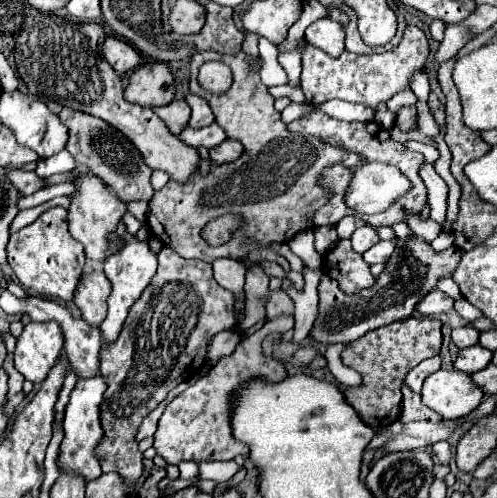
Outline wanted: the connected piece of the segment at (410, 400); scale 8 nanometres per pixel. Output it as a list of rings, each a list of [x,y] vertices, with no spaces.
[[[402,388],[402,404],[400,404],[400,422],[414,422],[414,420],[428,420],[428,422],[440,422],[442,416],[436,414],[434,410],[426,408],[420,402],[420,394],[414,394],[408,388]]]

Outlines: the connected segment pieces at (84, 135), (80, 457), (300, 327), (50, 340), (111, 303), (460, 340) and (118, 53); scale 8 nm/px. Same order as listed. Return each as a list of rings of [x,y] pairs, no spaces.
[[[64,108],[60,114],[60,120],[68,126],[70,130],[70,140],[66,150],[74,156],[74,160],[78,164],[88,166],[88,170],[102,178],[104,184],[108,188],[112,188],[112,192],[124,200],[124,202],[132,202],[132,200],[150,200],[150,196],[154,194],[152,186],[150,186],[150,174],[152,170],[144,164],[140,152],[128,144],[128,140],[120,134],[114,132],[114,128],[110,128],[104,120],[98,120],[90,114],[82,114],[82,112],[74,112],[72,108]]]
[[[94,376],[94,380],[80,380],[70,394],[70,402],[64,414],[64,440],[60,444],[56,466],[72,476],[84,478],[84,482],[96,480],[102,474],[94,448],[98,448],[104,436],[104,430],[100,424],[100,402],[102,402],[104,390],[106,390],[106,382],[100,376]]]
[[[292,252],[282,254],[282,256],[290,262],[290,268],[294,272],[304,274],[304,292],[298,292],[293,285],[286,289],[286,293],[294,300],[294,306],[296,306],[296,310],[294,310],[296,324],[294,324],[292,342],[300,344],[308,336],[308,332],[316,320],[316,314],[318,314],[318,284],[322,278],[322,270],[308,270],[304,266],[304,262]]]
[[[28,322],[16,340],[14,364],[16,370],[30,382],[40,384],[56,364],[64,336],[54,322]]]
[[[126,236],[126,240],[128,240],[126,248],[120,250],[118,254],[110,256],[104,262],[104,274],[112,284],[112,292],[108,296],[108,316],[100,324],[104,344],[112,344],[112,342],[118,340],[118,334],[122,330],[122,324],[124,324],[124,320],[128,316],[130,306],[142,296],[144,288],[150,284],[150,280],[152,280],[152,276],[156,274],[156,268],[158,268],[158,260],[150,252],[150,248],[146,248],[146,242],[138,242],[134,236]]]
[[[462,326],[462,328],[454,328],[454,330],[452,330],[452,342],[454,342],[460,350],[478,344],[478,338],[480,338],[480,330],[476,330],[476,328],[472,328],[472,326]]]
[[[112,36],[112,38],[106,38],[104,42],[104,58],[112,64],[112,68],[116,70],[118,76],[126,74],[128,70],[134,70],[140,66],[142,62],[142,56],[140,52],[130,46],[128,42]]]

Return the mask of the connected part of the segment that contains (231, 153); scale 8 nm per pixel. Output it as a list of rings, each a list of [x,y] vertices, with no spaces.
[[[224,140],[222,144],[214,146],[208,150],[210,152],[210,158],[212,162],[216,164],[222,164],[222,162],[234,162],[240,154],[242,154],[242,144],[238,144],[236,140]]]

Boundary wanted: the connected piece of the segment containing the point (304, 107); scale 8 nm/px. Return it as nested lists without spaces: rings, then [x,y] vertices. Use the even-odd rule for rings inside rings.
[[[292,102],[292,104],[282,112],[282,122],[284,122],[284,124],[290,124],[292,120],[304,116],[306,112],[308,112],[308,102],[304,102],[304,104],[294,104],[294,102]]]

